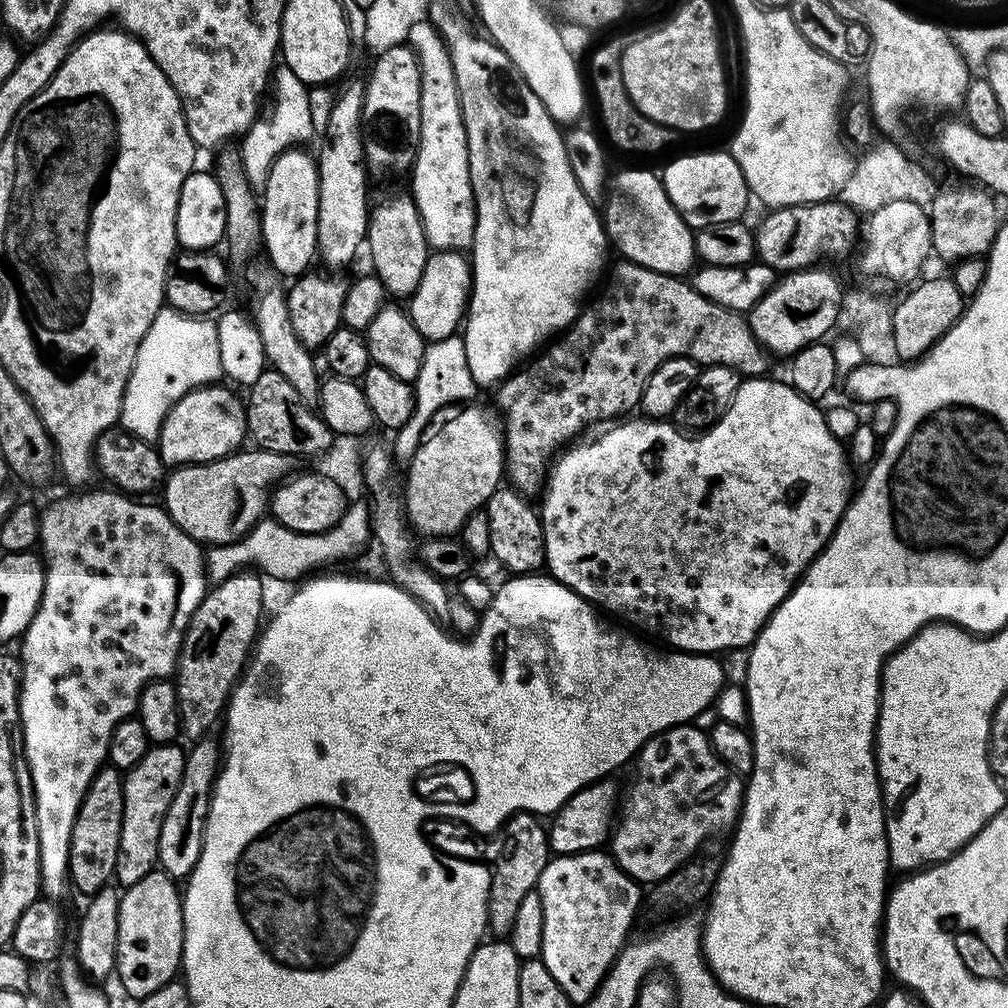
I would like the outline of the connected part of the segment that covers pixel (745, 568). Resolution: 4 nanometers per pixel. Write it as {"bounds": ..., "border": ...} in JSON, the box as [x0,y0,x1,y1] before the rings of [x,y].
{"bounds":[538,379,854,654],"border":[[[745,379],[734,394],[734,402],[724,417],[699,434],[689,434],[667,419],[624,418],[613,423],[616,425],[606,429],[597,440],[588,440],[577,448],[569,447],[569,452],[557,464],[555,461],[551,465],[542,492],[544,501],[538,504],[540,524],[544,527],[547,575],[565,584],[571,592],[577,592],[589,604],[599,606],[605,613],[613,612],[640,628],[661,632],[673,644],[673,649],[693,654],[721,654],[731,648],[747,649],[760,635],[761,628],[767,624],[776,607],[788,597],[800,577],[808,571],[809,564],[824,549],[840,525],[840,518],[854,495],[845,445],[834,434],[830,434],[824,412],[816,409],[819,407],[797,392],[791,383],[784,381],[783,384],[780,380],[768,379]]]}

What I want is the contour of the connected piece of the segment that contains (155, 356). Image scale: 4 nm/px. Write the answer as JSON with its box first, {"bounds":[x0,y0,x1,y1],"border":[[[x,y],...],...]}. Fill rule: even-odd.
{"bounds":[120,306,222,442],"border":[[[167,306],[161,308],[160,313],[154,318],[150,330],[142,338],[140,349],[136,355],[136,364],[132,368],[128,385],[124,391],[124,401],[120,411],[122,427],[138,438],[156,442],[159,438],[163,420],[171,410],[172,405],[196,388],[215,385],[221,379],[222,370],[222,362],[219,360],[216,324],[208,318],[185,316],[183,312],[178,312],[174,308]]]}

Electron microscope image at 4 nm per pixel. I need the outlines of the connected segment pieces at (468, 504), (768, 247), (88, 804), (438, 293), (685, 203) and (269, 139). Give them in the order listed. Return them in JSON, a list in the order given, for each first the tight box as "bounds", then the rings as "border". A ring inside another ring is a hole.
[{"bounds":[402,407,506,537],"border":[[[491,407],[489,408],[462,409],[457,416],[450,417],[440,429],[437,427],[435,431],[425,436],[421,444],[417,446],[417,452],[406,468],[408,485],[402,488],[402,499],[408,523],[419,535],[421,532],[421,537],[451,537],[459,533],[465,522],[475,512],[481,511],[497,488],[501,487],[506,476],[504,434],[501,425],[497,423],[497,413]]]},{"bounds":[755,199,858,274],"border":[[[835,199],[825,200],[819,204],[795,204],[789,208],[773,208],[769,216],[755,229],[756,255],[759,263],[765,264],[780,274],[799,272],[802,268],[813,267],[814,262],[820,262],[823,256],[844,256],[852,248],[852,243],[858,240],[857,213],[843,202]]]},{"bounds":[68,766,124,894],"border":[[[105,766],[90,782],[80,803],[76,821],[72,827],[72,841],[68,851],[68,875],[80,892],[96,894],[116,871],[116,859],[120,856],[120,835],[124,825],[124,776],[116,768]]]},{"bounds":[406,251,472,342],"border":[[[433,251],[426,262],[422,282],[407,301],[406,311],[418,334],[428,342],[441,342],[457,335],[466,316],[472,291],[472,266],[463,251]]]},{"bounds":[663,150,750,229],"border":[[[714,150],[709,156],[680,160],[680,163],[676,164],[668,160],[663,168],[664,189],[670,202],[689,225],[697,229],[714,224],[735,224],[748,208],[748,200],[750,201],[748,184],[744,181],[738,162],[729,151]]]},{"bounds":[240,65,312,192],"border":[[[279,65],[272,76],[272,91],[274,90],[274,108],[270,120],[258,118],[248,128],[240,140],[240,156],[242,167],[250,187],[256,192],[262,192],[268,181],[269,170],[281,153],[291,149],[300,140],[308,139],[312,134],[312,104],[309,87],[302,83],[289,67]]]}]

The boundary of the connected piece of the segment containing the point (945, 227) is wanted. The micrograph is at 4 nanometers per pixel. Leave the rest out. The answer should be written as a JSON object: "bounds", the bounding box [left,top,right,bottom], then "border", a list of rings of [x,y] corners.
{"bounds":[930,185,1002,262],"border":[[[965,185],[946,189],[943,187],[937,191],[930,207],[933,253],[951,262],[987,255],[1002,223],[995,197],[981,187]]]}

